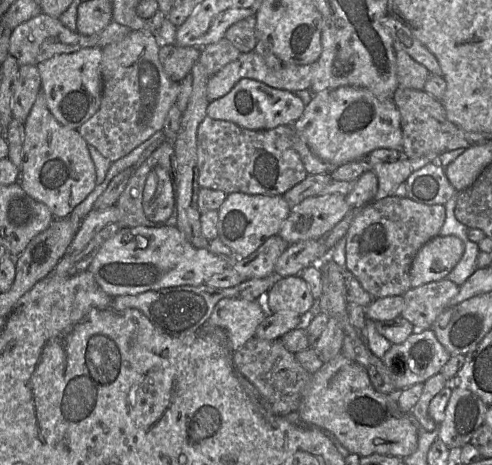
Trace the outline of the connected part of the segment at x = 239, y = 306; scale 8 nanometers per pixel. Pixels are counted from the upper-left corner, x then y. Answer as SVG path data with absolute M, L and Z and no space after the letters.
M223 298L214 307L208 324L226 331L233 353L254 337L266 316L263 301Z

